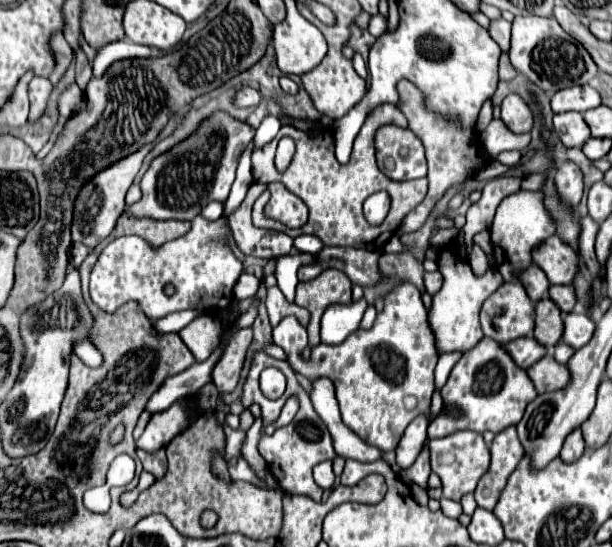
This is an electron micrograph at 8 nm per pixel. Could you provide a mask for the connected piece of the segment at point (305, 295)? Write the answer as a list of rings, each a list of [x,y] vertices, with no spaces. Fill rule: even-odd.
[[[335,268],[324,269],[316,279],[308,283],[298,283],[296,305],[310,311],[308,323],[308,351],[320,345],[318,329],[320,317],[330,303],[350,303],[352,301],[352,281],[346,273]]]

